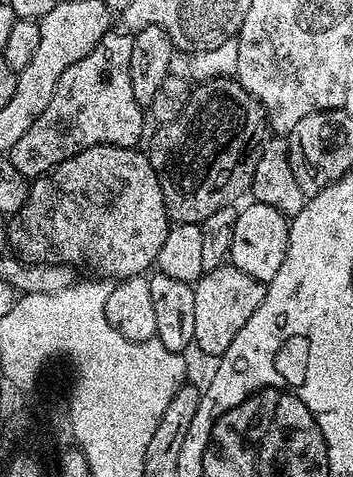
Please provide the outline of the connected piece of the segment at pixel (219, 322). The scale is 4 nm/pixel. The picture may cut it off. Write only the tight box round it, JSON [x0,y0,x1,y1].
[193,264,266,356]

